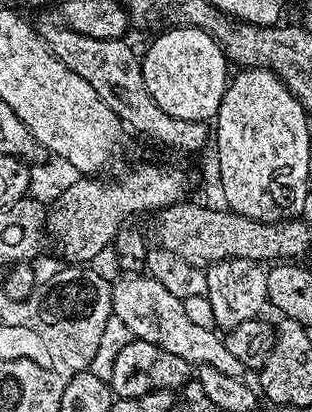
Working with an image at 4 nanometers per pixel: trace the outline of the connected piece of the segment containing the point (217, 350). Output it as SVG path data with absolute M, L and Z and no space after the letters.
M128 273L119 283L116 281L112 285L111 313L121 318L134 339L157 344L157 348L165 348L165 352L173 352L173 356L189 360L192 367L212 366L233 380L242 379L243 374L248 373L247 366L229 352L224 339L214 329L193 324L185 314L183 299L173 296L173 292L166 290L156 278L146 273Z

